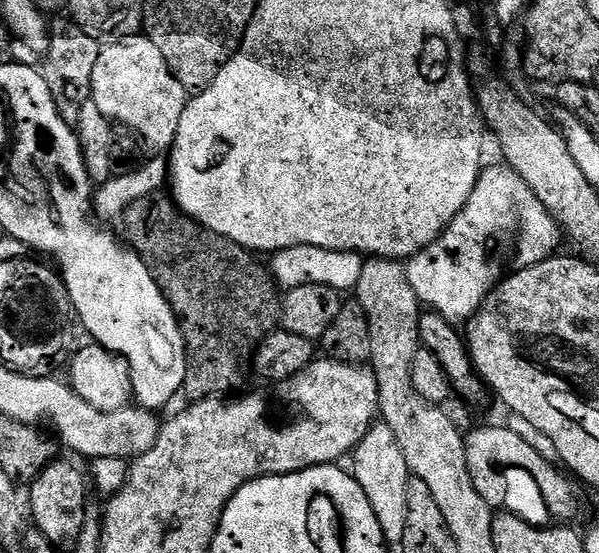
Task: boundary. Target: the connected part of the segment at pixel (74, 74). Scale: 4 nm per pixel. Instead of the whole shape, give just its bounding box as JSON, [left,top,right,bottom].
[41,19,101,127]

